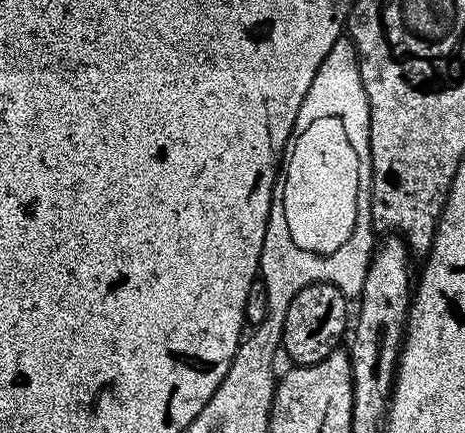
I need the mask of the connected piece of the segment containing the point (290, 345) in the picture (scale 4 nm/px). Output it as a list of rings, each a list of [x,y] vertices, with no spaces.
[[[311,283],[301,289],[289,301],[289,313],[285,313],[283,326],[282,350],[292,360],[292,364],[304,367],[317,365],[317,361],[325,361],[329,353],[333,353],[344,342],[349,331],[349,311],[347,315],[348,296],[341,293],[332,283]]]

